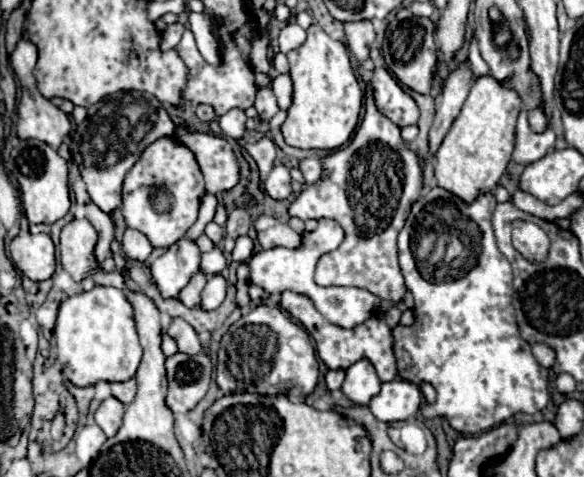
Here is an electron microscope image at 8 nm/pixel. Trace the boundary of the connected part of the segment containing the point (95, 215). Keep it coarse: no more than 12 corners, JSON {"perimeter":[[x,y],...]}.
{"perimeter":[[87,202],[75,217],[87,218],[99,234],[97,262],[111,256],[115,230],[111,216]]}

